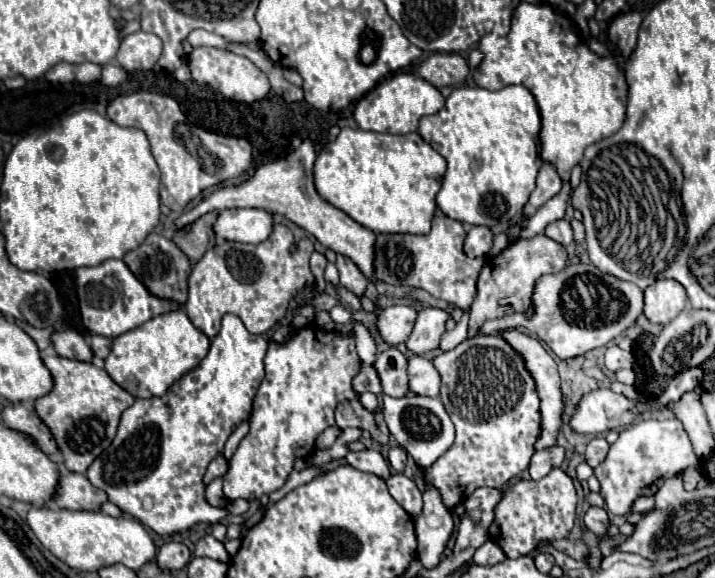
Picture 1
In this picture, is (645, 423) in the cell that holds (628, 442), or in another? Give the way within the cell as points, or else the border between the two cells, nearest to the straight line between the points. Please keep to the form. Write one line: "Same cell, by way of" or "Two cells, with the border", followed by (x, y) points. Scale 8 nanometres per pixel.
Same cell, by way of (638, 434)

